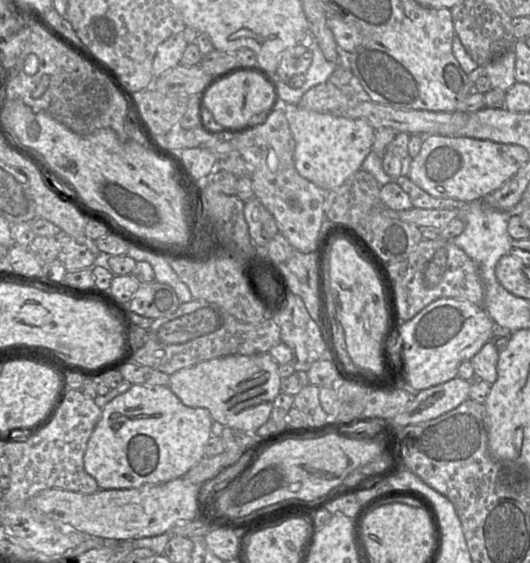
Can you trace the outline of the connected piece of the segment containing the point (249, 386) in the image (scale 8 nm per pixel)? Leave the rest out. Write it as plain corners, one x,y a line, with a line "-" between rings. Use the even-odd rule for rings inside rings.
269,353
217,357
170,375
169,388
184,405
209,410
213,421
224,427
254,434
270,417
274,400
281,392
278,367

